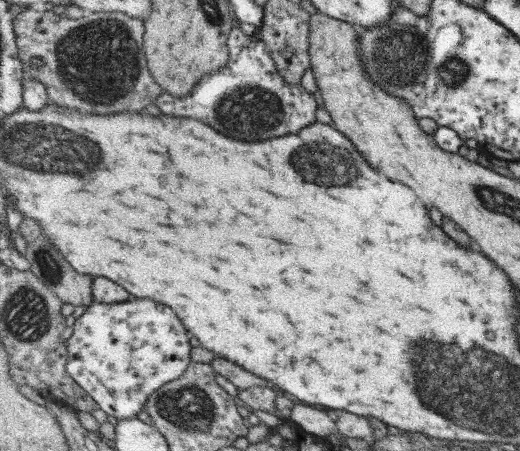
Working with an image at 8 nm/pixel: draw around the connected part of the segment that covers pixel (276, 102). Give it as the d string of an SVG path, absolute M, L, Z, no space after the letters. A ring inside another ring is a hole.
M237 26L230 33L229 48L231 57L228 64L224 69L210 74L210 78L204 78L202 86L198 86L190 98L162 94L162 98L158 98L162 112L202 120L214 126L218 132L246 142L299 134L302 129L318 122L316 98L306 88L286 82L283 75L278 73L278 66L270 56L266 42L257 33L248 36Z

